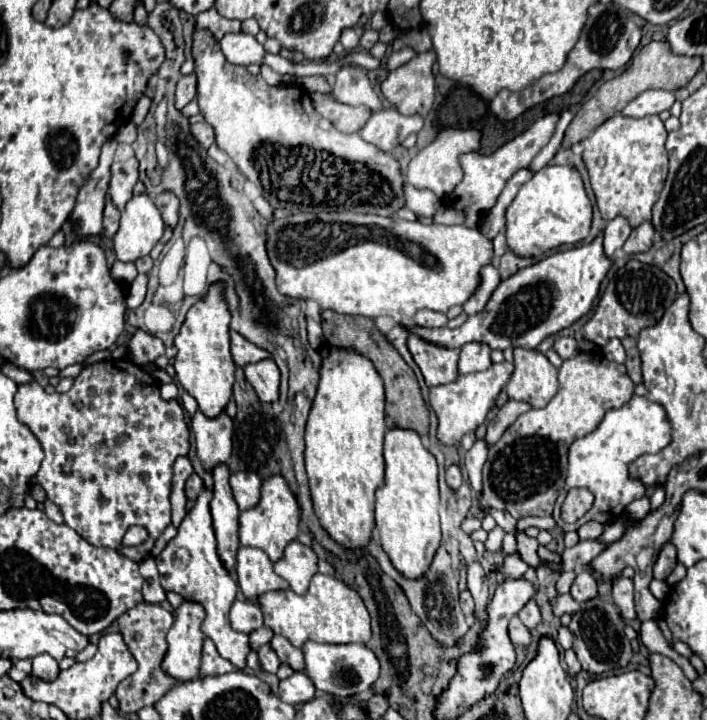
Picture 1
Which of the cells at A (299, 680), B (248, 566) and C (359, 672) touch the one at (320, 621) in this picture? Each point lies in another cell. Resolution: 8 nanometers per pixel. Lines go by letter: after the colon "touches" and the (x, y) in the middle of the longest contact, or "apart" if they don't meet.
A: apart
B: touches (271, 591)
C: touches (332, 643)

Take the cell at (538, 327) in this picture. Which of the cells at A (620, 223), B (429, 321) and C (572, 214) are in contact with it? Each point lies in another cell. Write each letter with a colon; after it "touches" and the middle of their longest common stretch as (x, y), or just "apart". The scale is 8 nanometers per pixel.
A: touches (603, 246)
B: touches (427, 327)
C: touches (571, 245)

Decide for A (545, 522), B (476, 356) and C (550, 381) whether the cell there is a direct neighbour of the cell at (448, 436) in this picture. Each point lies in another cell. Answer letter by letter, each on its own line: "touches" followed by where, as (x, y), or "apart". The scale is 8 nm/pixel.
A: apart
B: touches (476, 371)
C: touches (511, 375)

